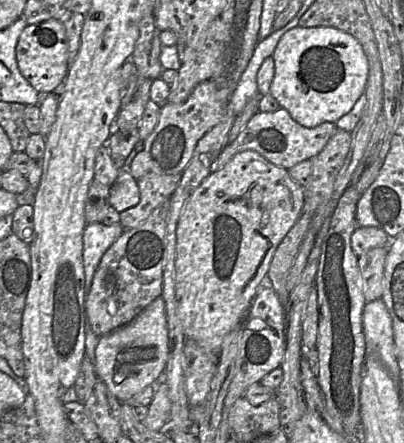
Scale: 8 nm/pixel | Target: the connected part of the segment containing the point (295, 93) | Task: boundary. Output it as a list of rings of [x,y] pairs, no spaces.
[[[292,28],[281,37],[272,58],[275,74],[269,94],[277,100],[281,108],[289,112],[293,120],[306,128],[314,128],[324,122],[335,124],[352,110],[365,93],[369,75],[368,58],[356,38],[336,28]]]

